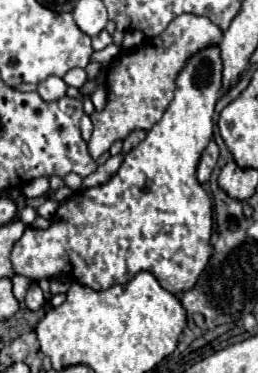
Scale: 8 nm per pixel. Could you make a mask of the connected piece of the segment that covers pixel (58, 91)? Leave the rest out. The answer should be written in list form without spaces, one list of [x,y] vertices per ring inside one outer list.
[[[61,77],[45,79],[43,83],[39,83],[39,89],[37,89],[37,93],[41,95],[43,101],[57,101],[57,99],[65,97],[65,91],[67,91],[67,85]]]

